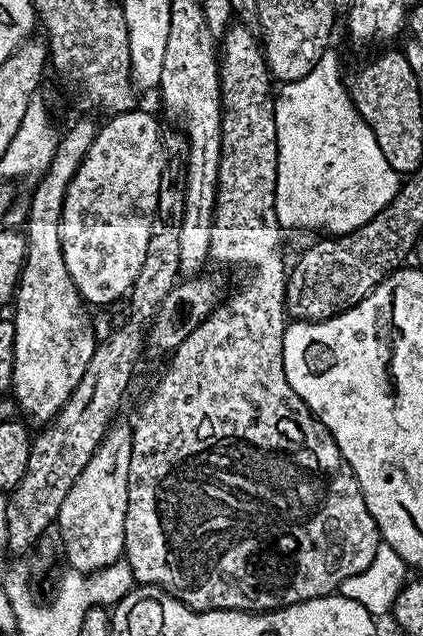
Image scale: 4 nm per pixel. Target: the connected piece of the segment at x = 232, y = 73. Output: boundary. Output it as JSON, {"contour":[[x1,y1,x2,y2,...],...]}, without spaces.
{"contour":[[235,23,221,37,221,60,219,63,219,95,223,102,223,130,221,131,221,161,219,182,215,196,215,219,211,222,210,260,223,265,236,265,248,269,252,281,243,285,231,298,223,299,218,308,209,314,195,331,175,351,170,354,167,373,159,377,159,382,151,389,151,394,139,409,139,418,133,421,131,430,131,458,129,459,129,507,125,511,125,543,123,557,133,571,140,585,155,585,164,589,170,597,176,597,185,607,204,613,210,609,236,609,246,613,272,613,274,609,284,609,309,599,330,597,338,590,345,579,361,575,377,555,381,543,379,528,369,515,369,507,361,495,361,487,341,455,333,435,311,408,289,387,283,362,283,333,289,324,287,313,288,266,283,266,283,253,279,244,285,230,277,219,275,192,277,191,277,123,275,122,276,94,271,93,273,78,267,70,263,58,261,41,252,30,242,23]]}

